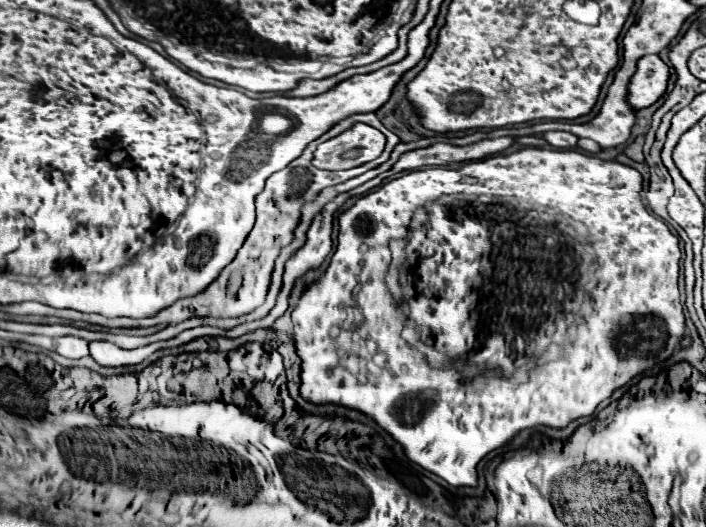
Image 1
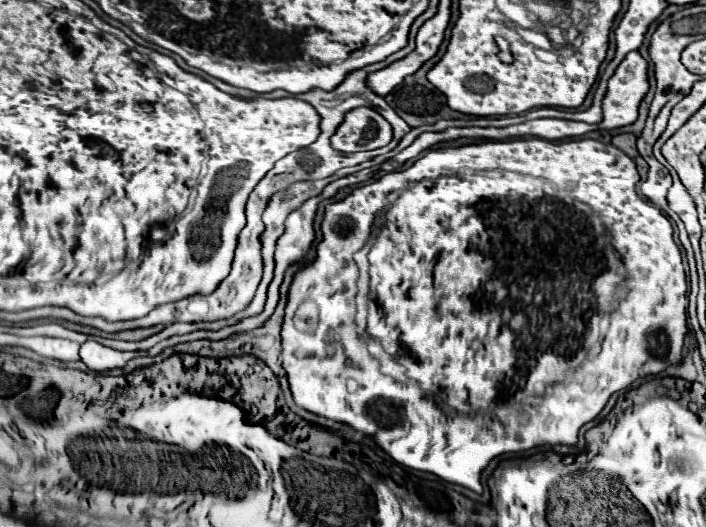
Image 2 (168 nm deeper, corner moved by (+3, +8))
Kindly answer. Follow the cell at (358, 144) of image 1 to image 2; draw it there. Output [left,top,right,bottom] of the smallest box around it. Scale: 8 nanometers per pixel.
[331,107,391,153]

